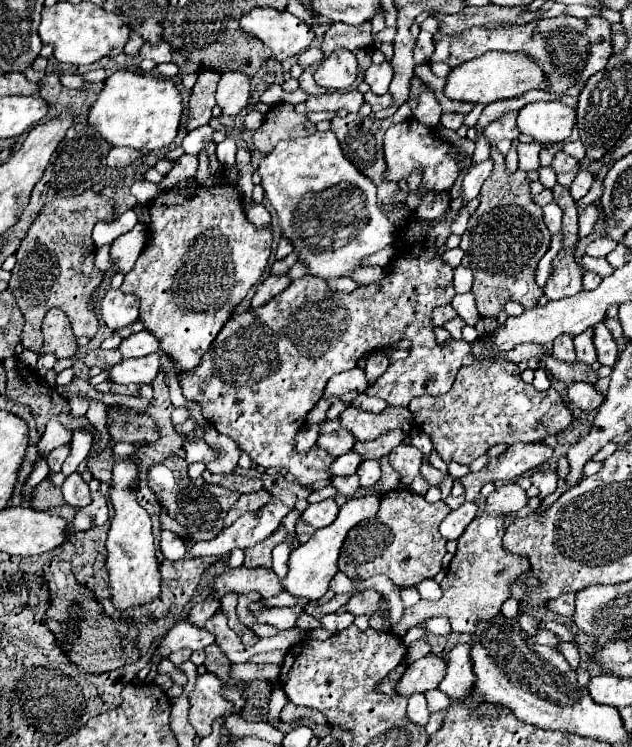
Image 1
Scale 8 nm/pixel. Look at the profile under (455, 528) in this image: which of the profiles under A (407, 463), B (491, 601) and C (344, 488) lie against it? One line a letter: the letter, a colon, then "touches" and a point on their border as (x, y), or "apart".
A: apart
B: touches (465, 528)
C: apart

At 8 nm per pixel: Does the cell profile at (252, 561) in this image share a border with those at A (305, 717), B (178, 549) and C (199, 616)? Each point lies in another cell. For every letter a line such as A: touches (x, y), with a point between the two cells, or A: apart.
A: apart
B: apart
C: apart

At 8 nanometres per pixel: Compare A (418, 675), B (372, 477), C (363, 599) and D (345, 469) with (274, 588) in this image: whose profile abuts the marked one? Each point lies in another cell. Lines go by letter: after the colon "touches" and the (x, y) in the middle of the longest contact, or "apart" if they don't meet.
A: apart
B: apart
C: apart
D: apart

